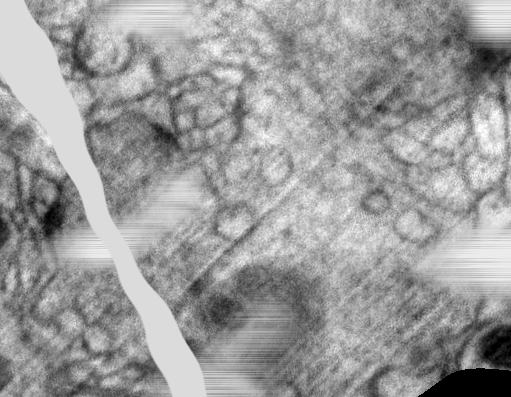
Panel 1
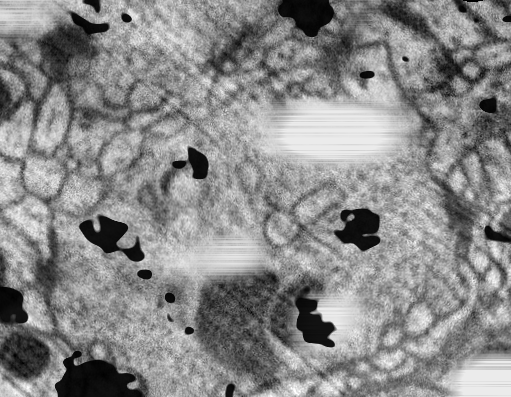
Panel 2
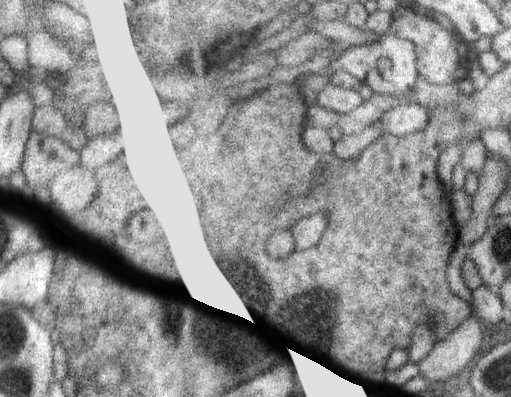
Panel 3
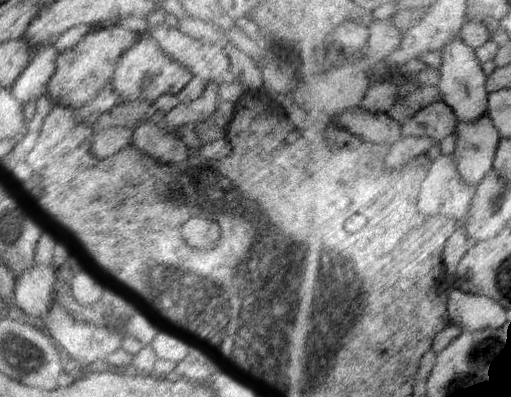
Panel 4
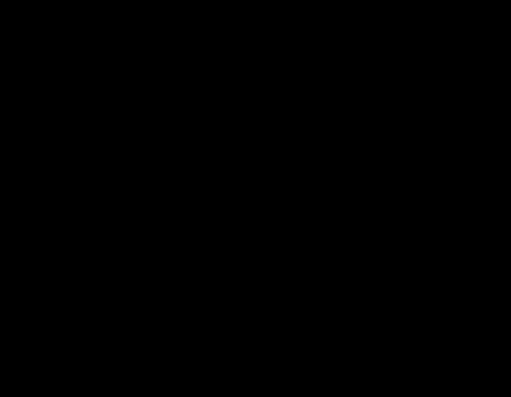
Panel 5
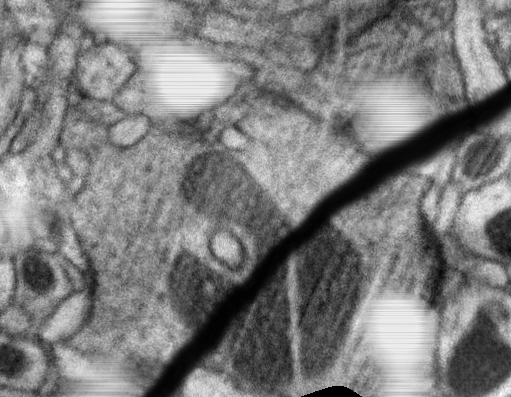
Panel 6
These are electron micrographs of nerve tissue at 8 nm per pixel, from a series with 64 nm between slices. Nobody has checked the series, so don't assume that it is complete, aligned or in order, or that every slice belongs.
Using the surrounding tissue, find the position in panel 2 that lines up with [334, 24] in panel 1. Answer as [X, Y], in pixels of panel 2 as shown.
[199, 37]

